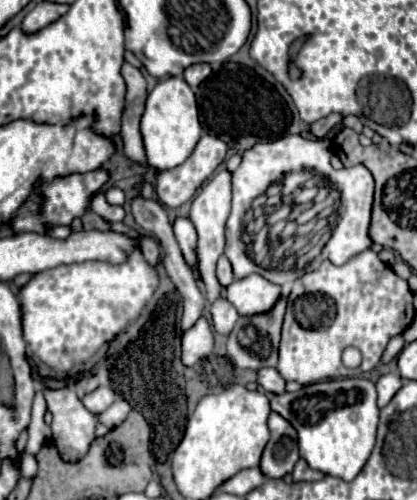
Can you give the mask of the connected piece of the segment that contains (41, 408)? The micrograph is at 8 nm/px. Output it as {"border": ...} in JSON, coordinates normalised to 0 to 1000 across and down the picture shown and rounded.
{"border":[[[91,782],[77,806],[74,842],[65,854],[67,882],[58,906],[82,910],[110,882],[125,878],[120,854],[106,846],[106,826],[110,826],[110,802],[106,802],[106,790]]]}

